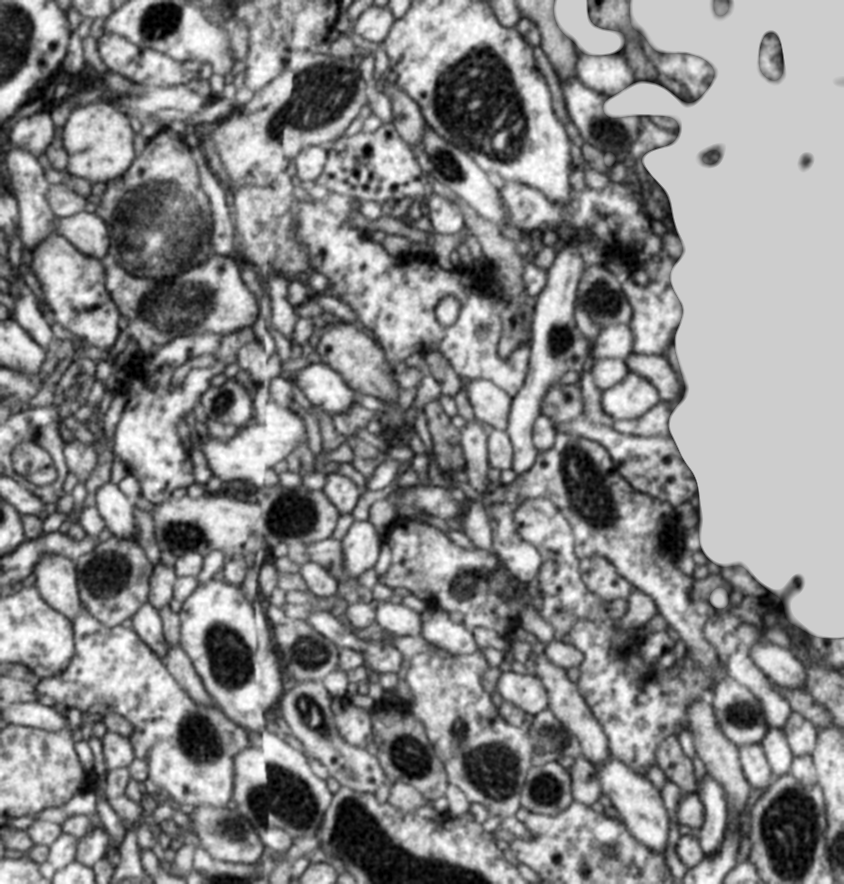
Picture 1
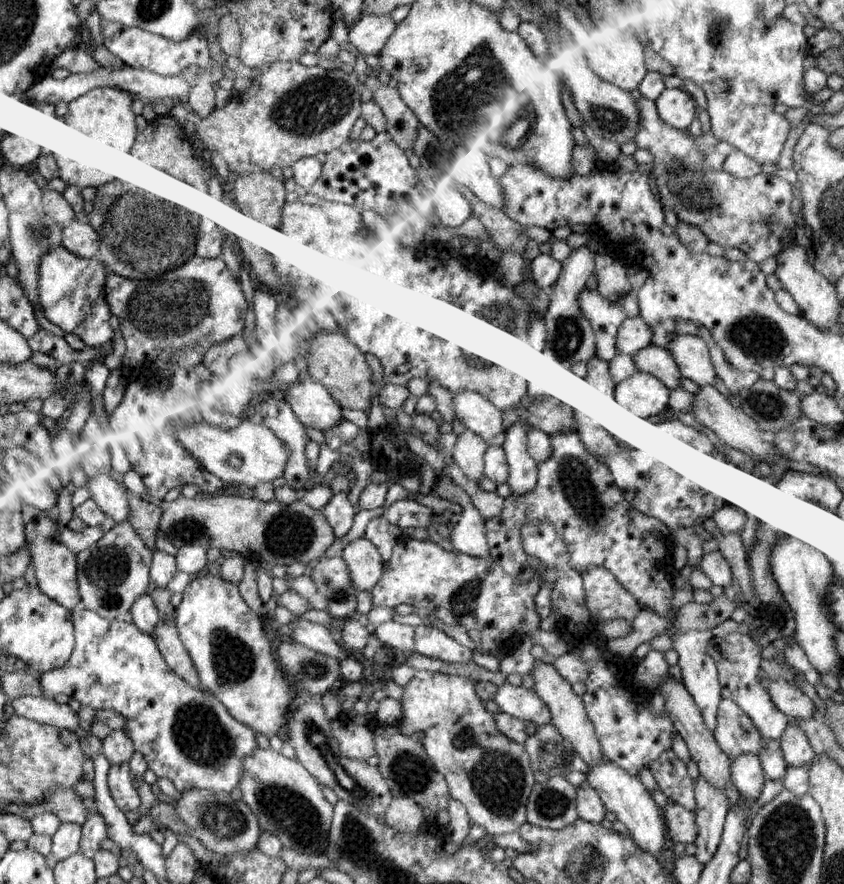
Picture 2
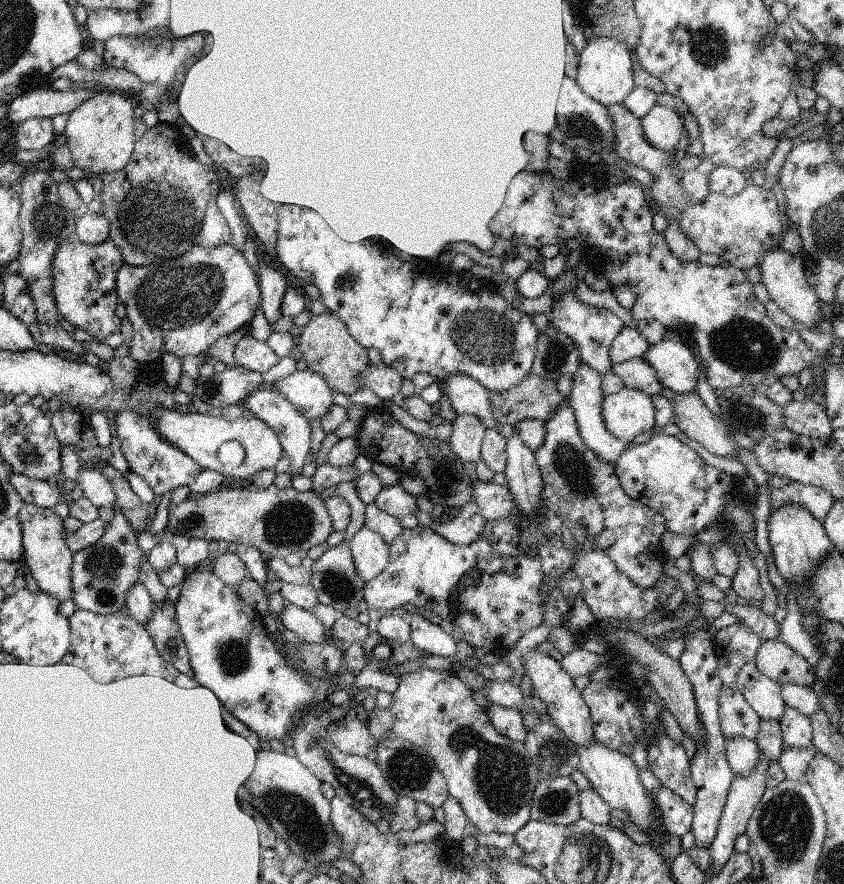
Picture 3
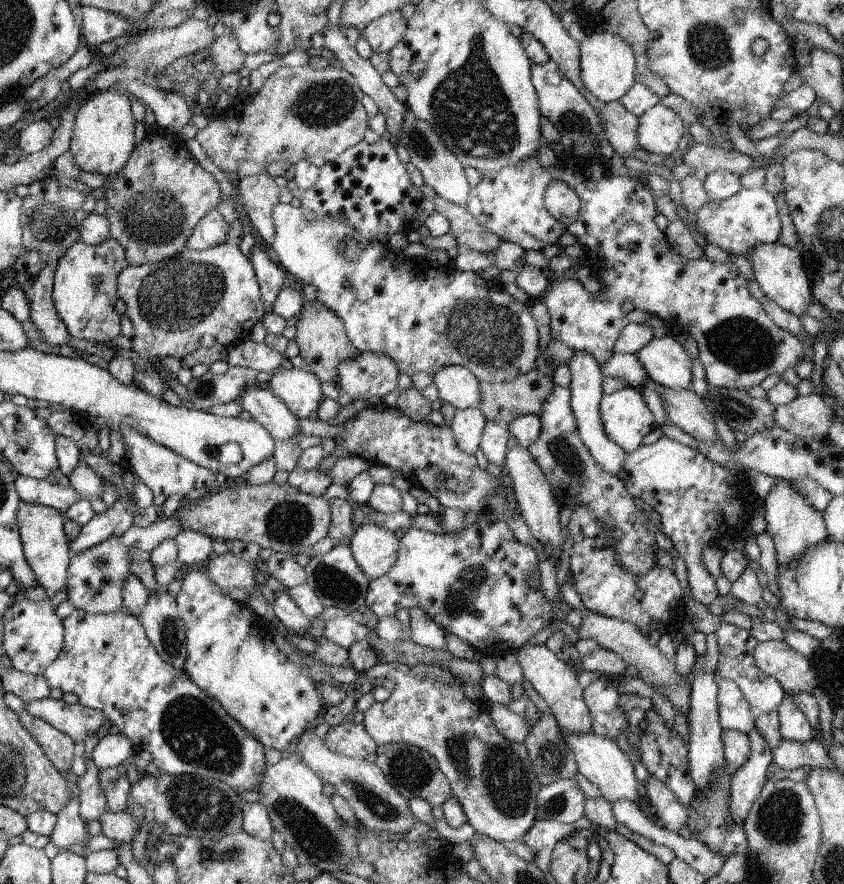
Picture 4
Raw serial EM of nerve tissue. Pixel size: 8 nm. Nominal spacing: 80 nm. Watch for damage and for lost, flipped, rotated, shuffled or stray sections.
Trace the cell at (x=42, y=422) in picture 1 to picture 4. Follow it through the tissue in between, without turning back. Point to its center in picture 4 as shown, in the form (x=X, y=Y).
(x=28, y=442)

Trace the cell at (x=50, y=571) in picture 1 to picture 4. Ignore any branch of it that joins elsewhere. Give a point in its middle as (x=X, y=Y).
(x=47, y=550)

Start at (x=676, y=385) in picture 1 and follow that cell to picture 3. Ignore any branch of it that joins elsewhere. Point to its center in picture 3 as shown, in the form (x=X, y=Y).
(x=636, y=374)

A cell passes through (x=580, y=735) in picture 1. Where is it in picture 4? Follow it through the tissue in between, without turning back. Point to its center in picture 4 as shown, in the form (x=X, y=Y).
(x=550, y=680)

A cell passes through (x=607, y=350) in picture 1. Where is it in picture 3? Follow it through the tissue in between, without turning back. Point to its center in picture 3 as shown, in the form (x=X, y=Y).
(x=630, y=344)

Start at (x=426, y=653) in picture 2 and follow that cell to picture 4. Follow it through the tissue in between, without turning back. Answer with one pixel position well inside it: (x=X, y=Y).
(x=424, y=632)

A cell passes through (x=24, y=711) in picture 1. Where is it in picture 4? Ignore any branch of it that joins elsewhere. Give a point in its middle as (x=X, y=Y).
(x=77, y=722)

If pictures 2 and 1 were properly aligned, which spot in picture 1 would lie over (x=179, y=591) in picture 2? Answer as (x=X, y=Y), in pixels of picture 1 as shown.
(x=178, y=596)

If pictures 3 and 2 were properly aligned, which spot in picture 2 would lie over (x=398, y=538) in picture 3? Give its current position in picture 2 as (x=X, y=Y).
(x=397, y=546)

